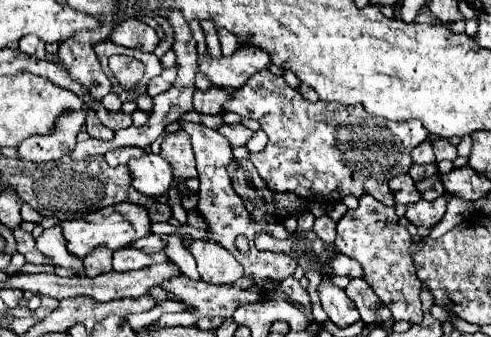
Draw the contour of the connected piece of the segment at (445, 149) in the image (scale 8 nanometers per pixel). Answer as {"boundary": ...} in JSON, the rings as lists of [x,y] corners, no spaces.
{"boundary":[[[431,138],[431,144],[433,144],[433,152],[435,152],[437,160],[455,160],[457,148],[453,144],[449,144],[449,140],[445,140],[445,138],[433,140]]]}

